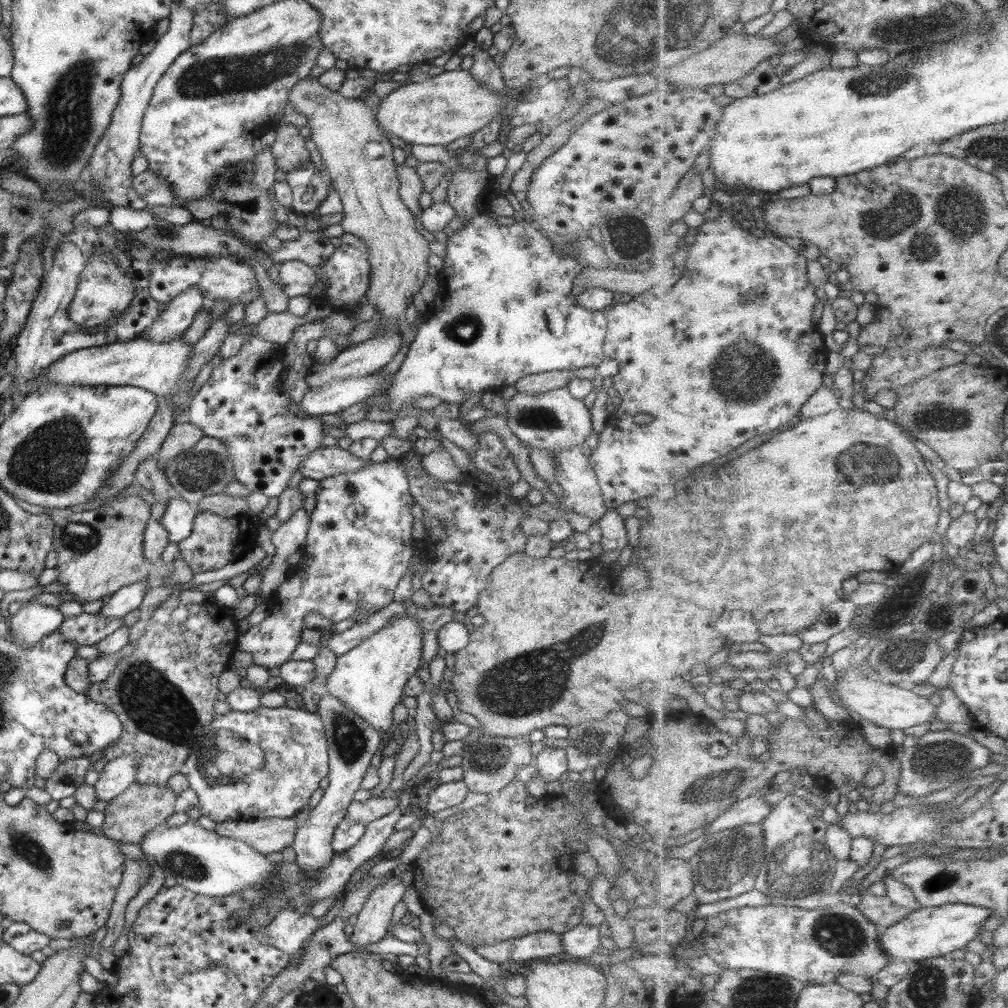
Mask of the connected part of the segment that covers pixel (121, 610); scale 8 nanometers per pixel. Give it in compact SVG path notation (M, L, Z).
M143 579L119 588L115 594L111 595L108 602L104 602L98 614L102 617L122 618L124 614L139 606L146 594L145 587L149 584L154 584L154 581Z

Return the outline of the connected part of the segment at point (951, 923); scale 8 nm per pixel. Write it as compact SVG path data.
M961 903L921 907L916 911L912 910L901 922L881 931L879 944L892 959L908 958L911 961L920 961L949 956L949 953L955 950L966 950L971 941L978 939L980 930L992 915L994 911L986 907Z

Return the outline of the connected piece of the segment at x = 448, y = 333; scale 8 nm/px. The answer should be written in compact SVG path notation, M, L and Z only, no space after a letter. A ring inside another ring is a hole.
M484 211L470 218L459 230L453 231L448 235L445 246L445 256L442 257L442 269L439 271L441 279L441 288L435 296L434 303L429 306L429 312L425 320L420 324L413 342L405 354L405 359L401 362L399 370L397 370L395 378L391 380L391 387L385 392L387 394L388 404L383 408L387 415L394 415L399 409L403 409L408 405L412 405L417 398L425 398L425 396L435 396L437 400L449 404L462 404L465 400L475 396L477 393L485 393L489 388L499 388L513 386L521 378L528 375L540 374L543 372L551 372L559 370L574 371L576 368L583 366L598 366L604 359L602 350L605 334L607 330L606 321L603 311L585 310L578 306L575 297L571 295L571 288L574 286L576 276L582 271L581 264L578 260L563 253L556 253L553 250L552 242L544 236L544 234L536 229L531 223L523 220L513 222L511 225L497 224L495 219L491 219L484 215ZM547 308L555 308L563 317L565 322L565 330L560 338L555 338L547 328L547 316L545 310Z

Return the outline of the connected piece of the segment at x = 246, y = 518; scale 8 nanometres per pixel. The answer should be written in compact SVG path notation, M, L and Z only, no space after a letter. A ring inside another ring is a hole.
M207 511L196 513L191 532L187 538L177 543L180 558L191 569L192 574L221 568L238 558L243 558L243 554L247 554L252 547L255 547L257 526L254 518L247 512L229 518Z

